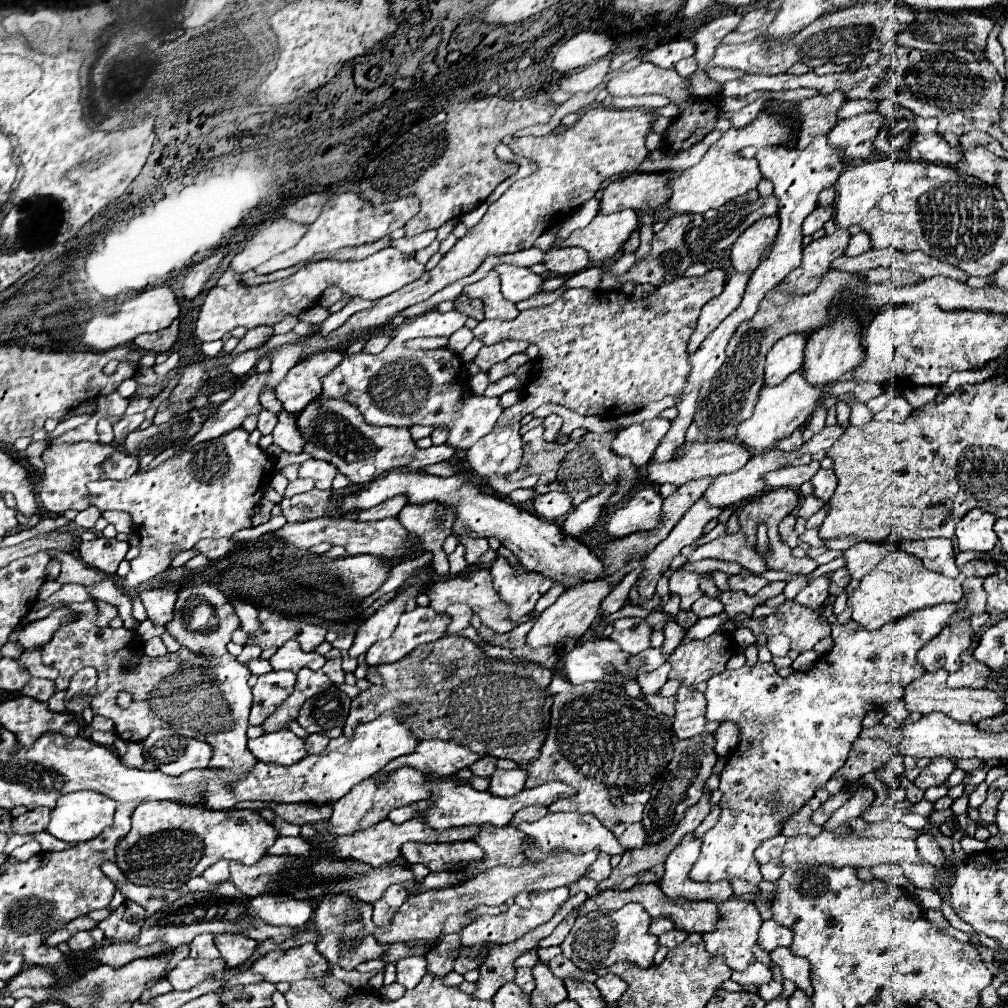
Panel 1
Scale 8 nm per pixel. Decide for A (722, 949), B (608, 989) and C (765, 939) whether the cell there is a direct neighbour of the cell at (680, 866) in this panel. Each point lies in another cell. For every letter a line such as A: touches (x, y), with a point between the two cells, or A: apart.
A: touches (726, 900)
B: apart
C: apart

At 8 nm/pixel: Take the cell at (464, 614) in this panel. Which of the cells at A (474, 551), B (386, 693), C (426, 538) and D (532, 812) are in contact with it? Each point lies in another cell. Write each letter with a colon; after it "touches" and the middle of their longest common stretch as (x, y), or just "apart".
A: apart
B: touches (452, 634)
C: apart
D: apart

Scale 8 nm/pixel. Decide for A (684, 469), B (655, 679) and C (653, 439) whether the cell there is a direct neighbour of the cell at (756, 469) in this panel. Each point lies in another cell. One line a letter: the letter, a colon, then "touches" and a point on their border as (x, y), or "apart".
A: touches (734, 470)
B: apart
C: apart

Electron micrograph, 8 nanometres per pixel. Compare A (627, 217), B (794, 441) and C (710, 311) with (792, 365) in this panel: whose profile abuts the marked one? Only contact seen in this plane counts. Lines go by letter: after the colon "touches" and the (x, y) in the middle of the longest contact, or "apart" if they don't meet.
A: apart
B: apart
C: apart

